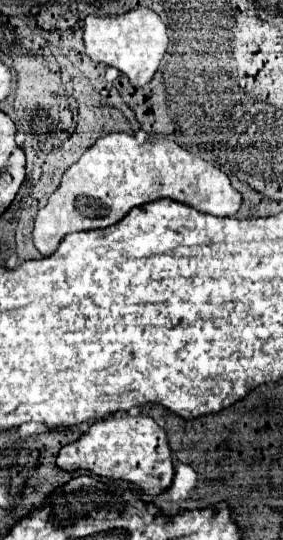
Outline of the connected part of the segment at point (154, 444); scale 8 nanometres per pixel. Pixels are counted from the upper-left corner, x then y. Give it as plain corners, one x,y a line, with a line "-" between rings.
109,416
91,424
91,428
75,442
61,448
57,466
63,470
87,468
99,476
121,478
137,484
147,494
161,494
171,486
173,460
167,442
167,434
155,424
151,416

